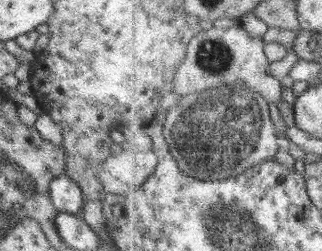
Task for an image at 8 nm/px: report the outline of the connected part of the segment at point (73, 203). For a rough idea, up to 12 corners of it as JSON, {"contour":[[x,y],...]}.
{"contour":[[62,174],[53,178],[47,196],[56,212],[77,215],[82,192]]}

